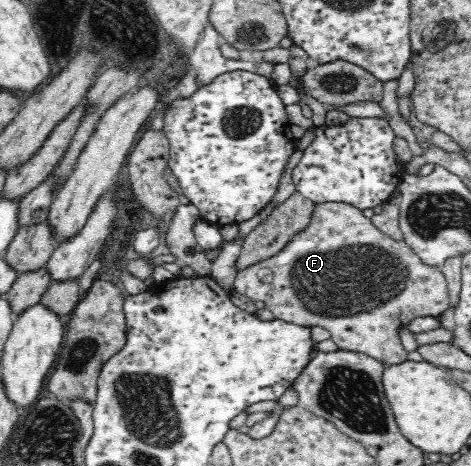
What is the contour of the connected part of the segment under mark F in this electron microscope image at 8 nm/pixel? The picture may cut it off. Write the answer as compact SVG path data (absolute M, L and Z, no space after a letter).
M342 203L315 204L314 209L312 209L312 215L310 215L310 223L304 229L296 232L296 235L292 235L290 241L276 255L268 256L262 259L262 261L254 263L254 265L249 265L244 269L238 270L236 277L234 277L233 287L234 291L246 295L246 297L250 297L252 300L263 301L265 309L270 310L274 314L275 319L310 328L324 328L332 334L331 339L338 346L338 350L361 352L382 363L390 363L390 365L398 365L400 362L407 361L407 352L398 338L398 331L400 329L407 328L419 319L432 318L434 315L442 314L451 305L447 281L439 267L426 265L404 240L392 239L390 236L382 233L371 222L370 218L365 217L361 209Z

